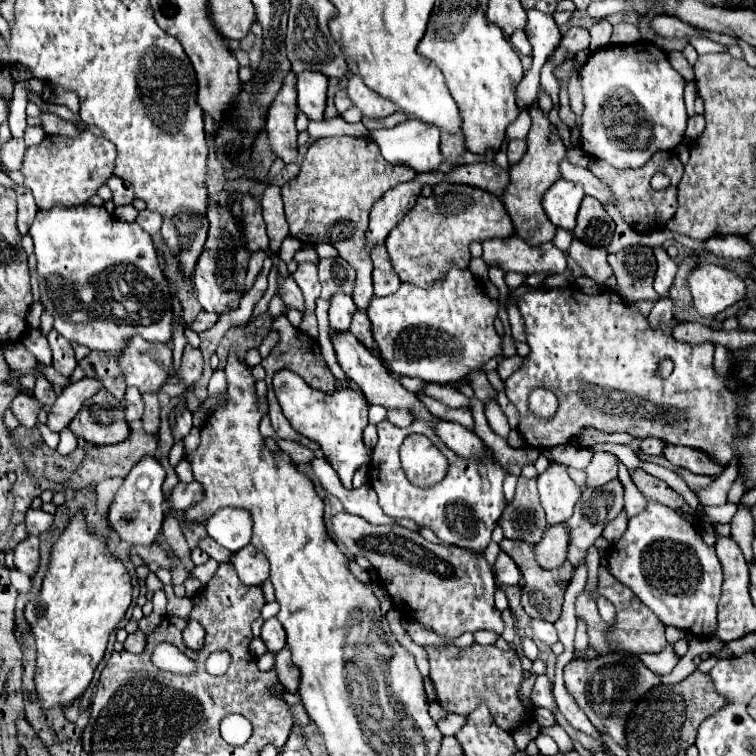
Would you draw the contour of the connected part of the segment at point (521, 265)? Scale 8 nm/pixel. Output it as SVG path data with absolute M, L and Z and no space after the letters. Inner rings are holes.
M519 236L511 238L491 238L483 242L483 260L493 266L499 264L505 272L551 272L561 274L567 268L563 252L553 244L543 244L541 248L529 248Z

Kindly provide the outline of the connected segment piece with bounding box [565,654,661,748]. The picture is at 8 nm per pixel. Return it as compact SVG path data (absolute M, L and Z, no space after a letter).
M607 654L593 660L573 658L565 666L565 686L569 694L587 714L591 724L597 730L607 732L617 744L621 744L621 748L625 748L625 720L629 718L629 712L633 710L637 700L641 700L643 694L657 684L661 684L659 676L653 674L637 656L627 658L619 654Z

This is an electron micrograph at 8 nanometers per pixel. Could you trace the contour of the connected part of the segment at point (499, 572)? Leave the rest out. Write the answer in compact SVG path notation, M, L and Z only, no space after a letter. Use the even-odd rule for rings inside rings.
M505 552L499 554L495 566L493 566L493 572L495 572L495 578L497 582L501 582L503 586L511 586L511 584L517 584L521 580L521 570L519 566L513 562L511 556L507 556Z

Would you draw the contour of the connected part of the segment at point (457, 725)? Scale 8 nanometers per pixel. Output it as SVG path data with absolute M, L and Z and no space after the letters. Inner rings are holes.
M449 713L448 716L437 722L443 736L454 736L465 724L466 716Z

